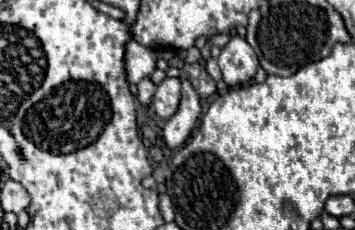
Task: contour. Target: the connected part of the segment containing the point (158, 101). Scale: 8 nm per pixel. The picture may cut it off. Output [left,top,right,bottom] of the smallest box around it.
[152,77,180,119]

